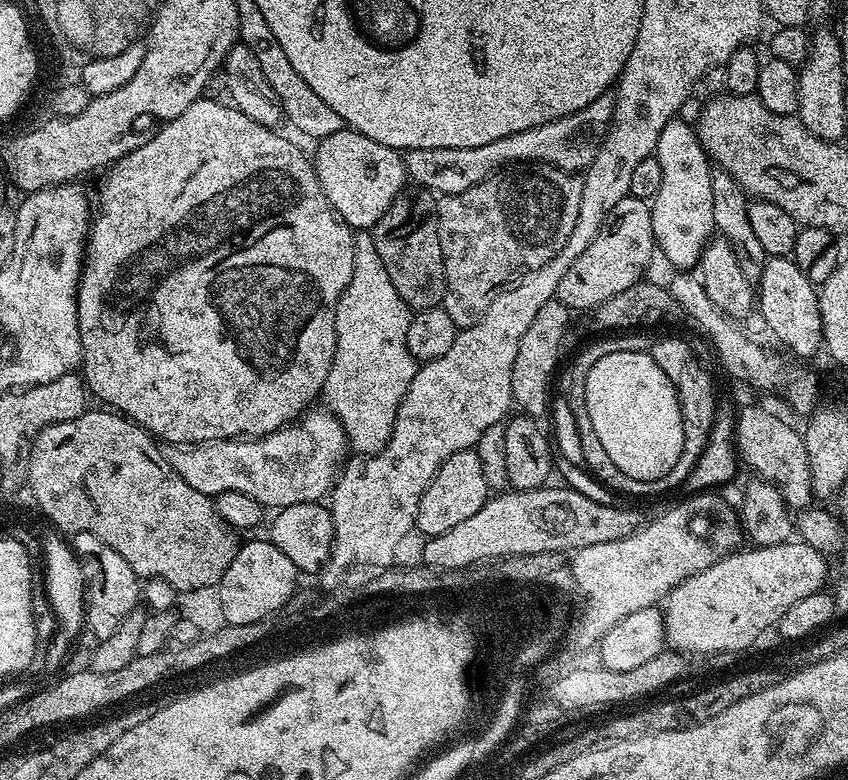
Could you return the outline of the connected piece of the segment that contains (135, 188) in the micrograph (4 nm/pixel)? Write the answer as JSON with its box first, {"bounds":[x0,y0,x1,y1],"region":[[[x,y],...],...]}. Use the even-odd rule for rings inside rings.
{"bounds":[77,98,356,442],"region":[[[201,98],[196,100],[178,118],[161,123],[160,128],[148,141],[137,143],[133,152],[126,154],[121,160],[116,161],[107,169],[104,181],[100,184],[100,208],[95,213],[90,224],[90,239],[84,258],[84,271],[80,274],[80,290],[77,296],[79,302],[79,326],[82,338],[84,362],[82,375],[88,391],[93,397],[105,400],[109,409],[115,410],[128,419],[140,425],[145,432],[151,434],[160,442],[195,442],[198,440],[231,440],[233,438],[255,438],[269,436],[279,428],[286,428],[293,423],[313,403],[312,399],[319,397],[324,391],[324,383],[330,374],[330,366],[334,362],[336,353],[336,304],[342,298],[350,278],[354,274],[354,242],[356,237],[353,229],[349,228],[337,216],[336,211],[330,206],[326,194],[322,194],[322,186],[316,177],[316,168],[311,159],[304,156],[296,147],[290,146],[285,139],[278,138],[271,127],[260,125],[254,119],[247,117],[231,103],[219,104],[216,100]]]}

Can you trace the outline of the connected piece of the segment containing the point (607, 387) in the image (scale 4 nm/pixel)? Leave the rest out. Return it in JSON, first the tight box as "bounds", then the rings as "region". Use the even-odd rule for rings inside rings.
{"bounds":[586,352,682,482],"region":[[[648,352],[606,354],[586,374],[586,406],[606,454],[623,473],[654,482],[674,470],[682,454],[682,414],[670,378]]]}

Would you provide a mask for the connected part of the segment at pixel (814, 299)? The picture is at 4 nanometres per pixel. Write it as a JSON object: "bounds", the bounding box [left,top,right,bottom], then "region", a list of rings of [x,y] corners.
{"bounds":[758,256,824,358],"region":[[[773,256],[766,260],[758,281],[758,316],[759,312],[765,326],[776,335],[777,342],[785,344],[793,357],[804,358],[800,356],[812,356],[816,351],[821,351],[824,327],[820,317],[818,288],[796,265],[795,259]]]}

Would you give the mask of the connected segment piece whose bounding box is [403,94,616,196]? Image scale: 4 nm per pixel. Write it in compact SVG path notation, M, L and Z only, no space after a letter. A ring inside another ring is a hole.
M605 94L574 114L566 114L537 128L510 134L506 138L498 138L498 142L486 142L486 146L410 148L403 153L404 168L411 183L421 184L440 196L462 194L462 190L478 186L478 182L482 182L486 177L494 176L509 166L519 165L516 164L519 160L532 160L528 162L539 162L549 168L561 168L564 172L580 174L594 162L600 143L607 136L608 128L612 124L615 109L615 99Z

